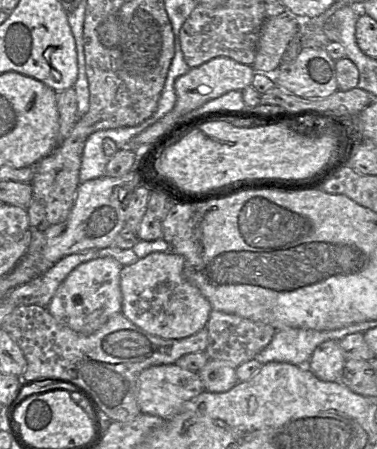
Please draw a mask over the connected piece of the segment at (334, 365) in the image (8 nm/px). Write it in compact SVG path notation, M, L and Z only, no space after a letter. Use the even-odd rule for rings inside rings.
M328 340L314 350L307 367L318 379L339 382L346 358L337 340Z

